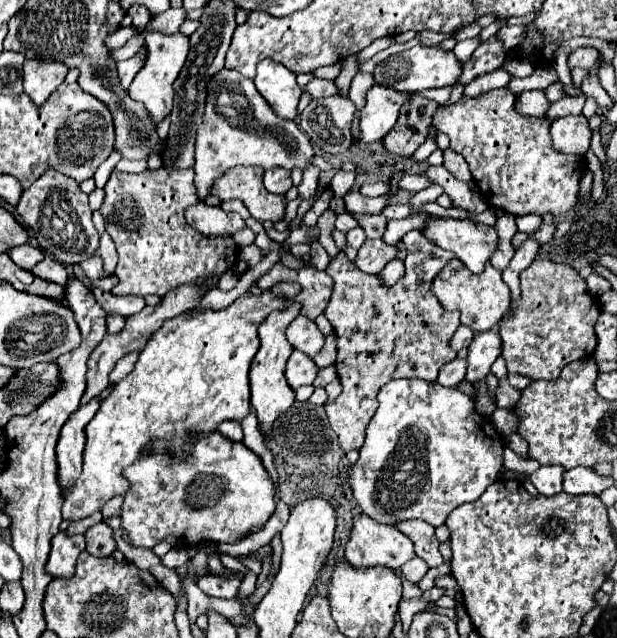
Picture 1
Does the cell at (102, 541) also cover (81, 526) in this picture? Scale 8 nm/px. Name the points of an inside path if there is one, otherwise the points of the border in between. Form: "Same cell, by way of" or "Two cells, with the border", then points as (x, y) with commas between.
Two cells, with the border (84, 535), (84, 533), (86, 533), (86, 531), (88, 531), (90, 527), (93, 527), (94, 525), (96, 525), (96, 523), (101, 523), (103, 521)

